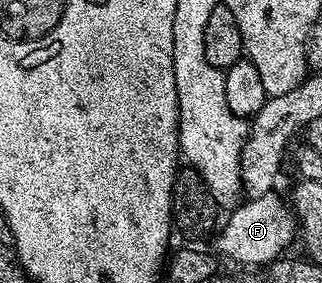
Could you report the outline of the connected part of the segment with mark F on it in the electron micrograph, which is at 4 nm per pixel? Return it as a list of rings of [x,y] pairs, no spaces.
[[[276,192],[264,193],[262,197],[251,197],[242,200],[240,204],[232,210],[233,213],[220,226],[217,237],[216,252],[222,258],[234,261],[237,265],[261,265],[268,266],[269,262],[276,261],[278,257],[286,252],[285,249],[292,241],[295,241],[295,234],[299,226],[295,220],[295,214],[281,197],[277,197]]]

